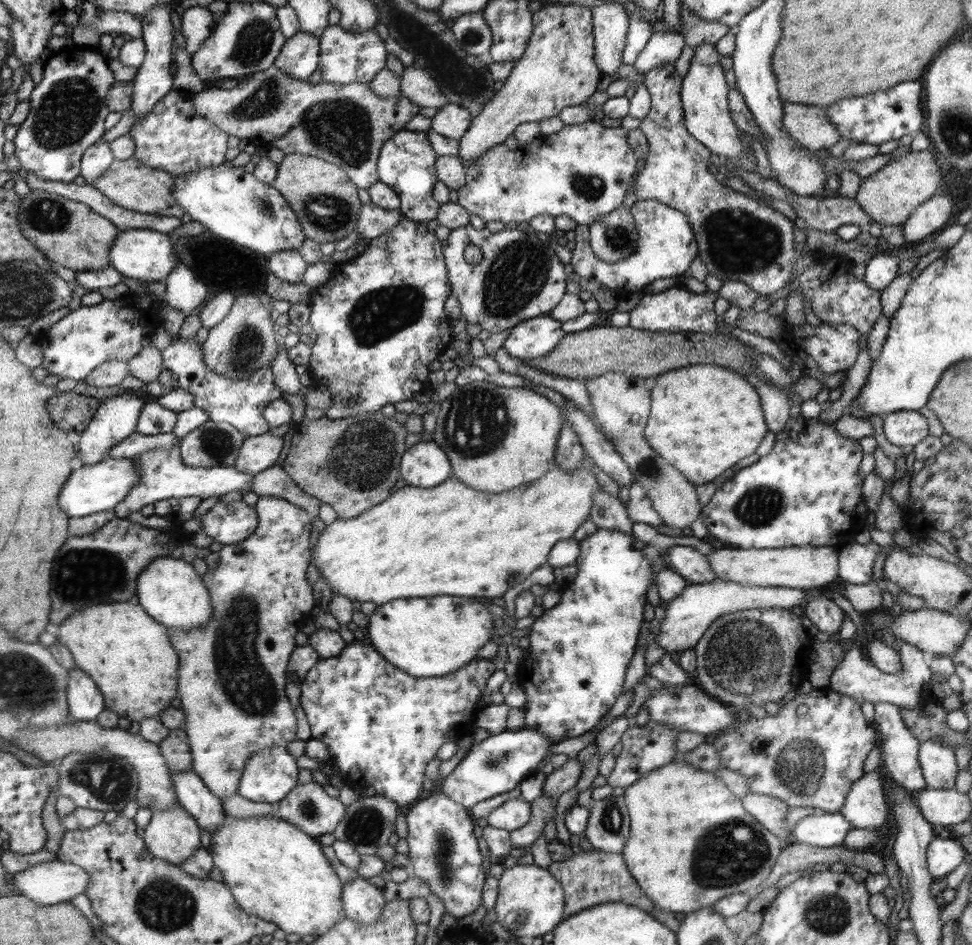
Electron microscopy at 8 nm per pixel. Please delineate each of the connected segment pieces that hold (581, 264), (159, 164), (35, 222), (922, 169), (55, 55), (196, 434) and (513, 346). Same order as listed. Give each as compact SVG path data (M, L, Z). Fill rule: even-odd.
M654 199L637 201L631 206L631 213L638 231L636 249L626 259L614 263L596 257L589 241L589 225L577 225L574 230L576 248L572 251L570 261L576 277L599 282L612 292L628 294L646 288L658 278L678 278L690 273L690 266L697 256L697 241L688 217Z
M171 92L154 108L150 115L136 121L129 131L135 142L133 157L150 168L171 173L173 177L184 176L201 168L219 167L224 164L228 150L228 133L202 116L189 98Z
M38 189L25 197L21 196L19 225L28 241L48 260L77 272L102 271L111 267L111 247L122 231L87 204L68 200L65 193L56 194Z
M909 151L901 158L886 163L878 172L864 178L854 199L882 226L902 224L920 206L934 195L944 192L944 176L936 165L934 151Z
M65 45L61 49L52 50L49 59L43 62L42 80L35 84L31 96L30 114L19 124L14 136L14 155L22 169L32 171L38 178L67 184L81 172L81 159L87 148L104 134L104 121L110 112L105 98L117 80L114 80L112 69L102 54L94 50L82 50L82 46Z
M209 420L181 439L179 449L194 468L234 467L244 439L232 424Z
M548 315L525 320L511 328L503 347L521 360L538 359L554 351L564 338L561 326L559 320Z

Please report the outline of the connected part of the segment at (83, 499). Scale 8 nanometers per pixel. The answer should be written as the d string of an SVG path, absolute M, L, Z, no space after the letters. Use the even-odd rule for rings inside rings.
M107 457L96 464L75 465L67 482L64 483L63 490L60 491L59 505L70 518L80 518L104 512L104 510L112 510L131 494L131 490L135 488L140 477L137 464L131 458Z

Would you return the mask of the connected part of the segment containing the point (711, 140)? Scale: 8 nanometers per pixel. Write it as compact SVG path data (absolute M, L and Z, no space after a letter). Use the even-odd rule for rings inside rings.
M702 43L695 48L688 72L681 77L681 103L688 132L699 140L711 153L736 162L743 155L742 141L728 102L728 81L720 66L721 54L712 43Z

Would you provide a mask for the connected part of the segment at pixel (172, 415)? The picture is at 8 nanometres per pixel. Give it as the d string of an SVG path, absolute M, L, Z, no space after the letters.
M146 402L139 416L138 431L146 436L167 434L175 430L178 413L158 404Z

